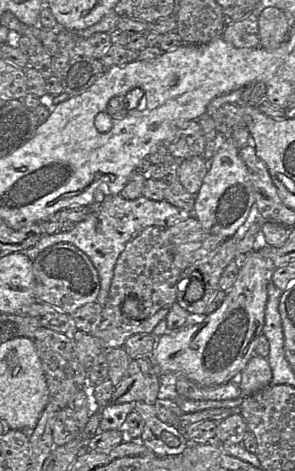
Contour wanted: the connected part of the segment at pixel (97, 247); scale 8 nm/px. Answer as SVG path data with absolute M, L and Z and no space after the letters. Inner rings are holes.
M120 194L106 195L101 201L95 201L89 206L88 216L83 221L76 223L71 231L58 231L43 235L34 246L23 252L33 261L43 250L54 244L61 242L73 244L84 252L94 265L100 279L100 290L96 301L104 306L109 295L117 259L126 244L147 227L168 228L186 220L190 215L189 211L178 208L166 200L155 201L143 195L134 200L127 200Z

